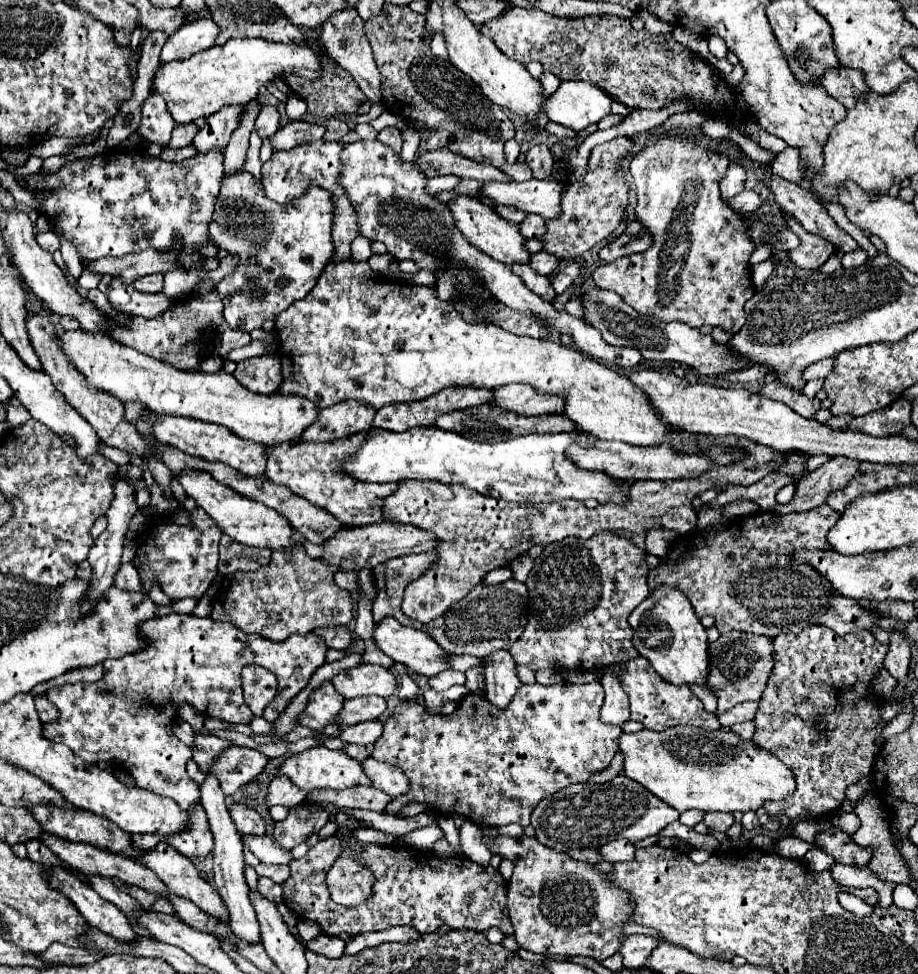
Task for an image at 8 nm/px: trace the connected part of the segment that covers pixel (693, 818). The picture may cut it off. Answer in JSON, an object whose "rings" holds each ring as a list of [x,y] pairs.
{"rings":[[[685,811],[681,817],[679,817],[679,821],[683,823],[683,825],[687,825],[687,827],[695,827],[697,823],[701,823],[701,819],[703,819],[703,811]]]}

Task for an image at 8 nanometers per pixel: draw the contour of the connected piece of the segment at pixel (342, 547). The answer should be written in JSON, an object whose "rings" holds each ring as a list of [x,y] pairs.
{"rings":[[[383,521],[383,523],[375,523],[375,525],[365,525],[365,527],[343,529],[339,535],[335,535],[335,539],[329,539],[327,543],[323,543],[323,547],[325,547],[323,561],[331,563],[331,565],[339,565],[345,571],[363,569],[363,567],[373,569],[379,563],[383,563],[385,559],[433,551],[437,545],[439,545],[439,539],[431,531],[423,531],[419,527],[405,525],[405,523]]]}

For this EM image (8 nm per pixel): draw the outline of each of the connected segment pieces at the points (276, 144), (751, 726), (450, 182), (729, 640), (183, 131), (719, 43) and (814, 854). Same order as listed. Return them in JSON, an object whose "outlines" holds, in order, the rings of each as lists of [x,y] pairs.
{"outlines":[[[[289,121],[285,127],[281,127],[273,137],[271,137],[271,145],[275,151],[283,151],[283,149],[293,149],[305,143],[313,143],[319,141],[325,133],[323,125],[315,125],[315,123],[305,123],[305,121]]],[[[743,721],[743,723],[737,723],[737,725],[731,725],[731,731],[739,733],[739,737],[743,737],[743,739],[751,739],[753,733],[755,733],[755,723]]],[[[447,175],[447,177],[435,177],[435,179],[429,179],[427,181],[427,193],[431,193],[431,195],[435,195],[435,193],[439,193],[439,191],[451,191],[451,189],[455,189],[457,187],[457,183],[459,183],[459,177],[455,175]]],[[[731,631],[709,643],[709,687],[717,693],[717,713],[725,713],[743,701],[759,701],[773,671],[773,643],[769,637],[751,635],[745,631]]],[[[195,123],[191,125],[185,125],[185,127],[175,127],[173,129],[173,137],[169,141],[167,147],[171,149],[181,149],[181,147],[187,147],[193,143],[193,135],[199,131],[199,127]]],[[[707,37],[707,43],[709,43],[709,51],[711,51],[717,59],[721,59],[721,57],[727,55],[727,45],[723,43],[723,39],[719,39],[719,37]]],[[[817,845],[803,857],[803,861],[807,863],[807,867],[809,867],[809,871],[817,871],[817,873],[821,873],[821,871],[825,871],[827,867],[831,867],[831,857],[829,855],[825,855]]]]}

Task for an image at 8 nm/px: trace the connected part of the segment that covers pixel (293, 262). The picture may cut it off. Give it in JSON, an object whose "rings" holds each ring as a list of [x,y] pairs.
{"rings":[[[237,171],[223,177],[221,191],[215,199],[215,211],[209,221],[209,239],[215,247],[225,249],[229,255],[239,255],[239,265],[235,267],[235,271],[217,283],[217,293],[225,305],[223,317],[231,325],[231,329],[247,333],[261,329],[267,319],[275,321],[281,311],[285,311],[293,301],[303,299],[303,295],[307,295],[315,287],[321,271],[335,253],[331,243],[331,219],[331,195],[319,185],[311,185],[301,197],[293,199],[291,203],[279,205],[265,195],[263,185],[251,173]]]}

